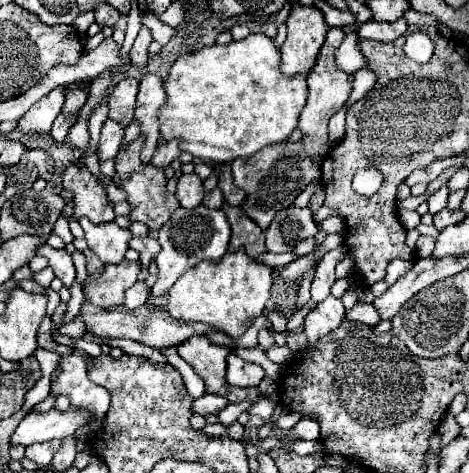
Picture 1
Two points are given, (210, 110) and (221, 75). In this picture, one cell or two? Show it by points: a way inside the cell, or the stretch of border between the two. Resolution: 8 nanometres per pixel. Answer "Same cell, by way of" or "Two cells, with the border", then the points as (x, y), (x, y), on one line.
Same cell, by way of (217, 91)

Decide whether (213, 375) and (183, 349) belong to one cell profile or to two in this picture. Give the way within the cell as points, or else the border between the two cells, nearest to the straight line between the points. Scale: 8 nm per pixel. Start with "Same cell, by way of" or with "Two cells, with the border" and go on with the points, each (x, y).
Same cell, by way of (202, 357)

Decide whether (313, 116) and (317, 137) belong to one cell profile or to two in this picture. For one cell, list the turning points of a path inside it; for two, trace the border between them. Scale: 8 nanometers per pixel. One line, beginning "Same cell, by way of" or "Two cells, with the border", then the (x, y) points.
Same cell, by way of (312, 127)

